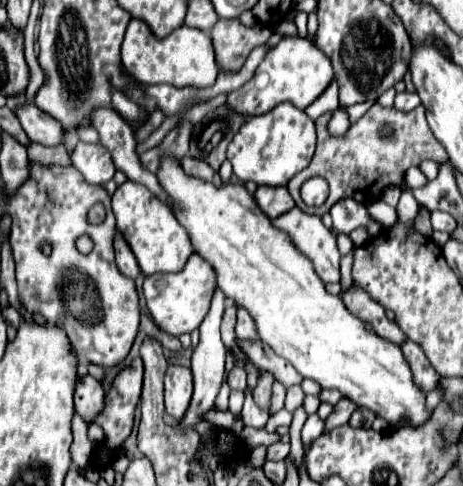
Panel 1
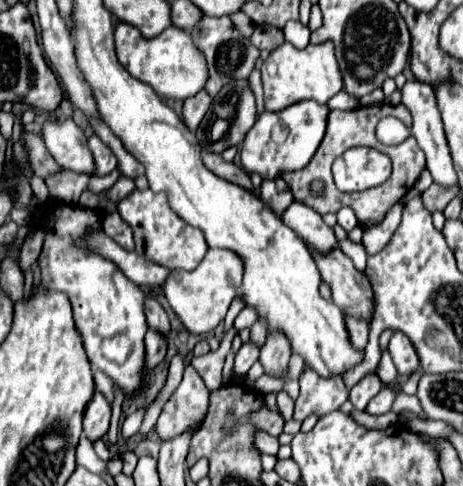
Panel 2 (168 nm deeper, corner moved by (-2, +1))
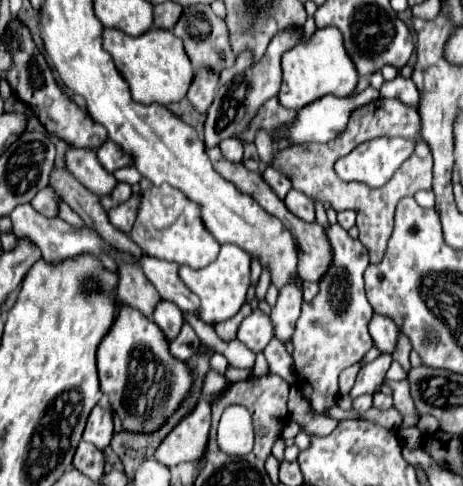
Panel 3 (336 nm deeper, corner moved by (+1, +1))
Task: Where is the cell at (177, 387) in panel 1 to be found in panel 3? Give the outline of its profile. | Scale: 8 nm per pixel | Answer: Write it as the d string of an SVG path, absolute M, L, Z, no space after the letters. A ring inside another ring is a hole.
M200 400L190 416L186 416L158 446L154 458L172 468L182 462L200 462L208 448L210 434L210 402Z

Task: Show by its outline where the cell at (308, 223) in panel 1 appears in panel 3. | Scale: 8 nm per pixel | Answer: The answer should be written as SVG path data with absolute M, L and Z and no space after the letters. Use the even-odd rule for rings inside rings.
M290 190L284 198L284 204L288 206L288 210L292 214L296 214L298 218L306 220L306 222L314 222L314 204L308 196L304 196L304 192L300 190Z

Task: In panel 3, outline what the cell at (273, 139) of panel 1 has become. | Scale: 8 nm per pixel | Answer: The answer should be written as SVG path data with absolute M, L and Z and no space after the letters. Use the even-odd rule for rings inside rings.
M368 86L366 90L362 90L360 94L350 94L350 96L322 96L320 100L316 100L314 104L308 104L306 108L298 110L298 116L296 116L296 122L290 124L290 126L282 126L278 130L278 134L286 140L292 140L294 144L310 144L310 142L328 142L328 140L334 140L334 136L340 136L340 132L344 132L346 124L348 124L348 116L364 106L364 104L370 104L372 100L378 100L378 90L374 90L372 86Z

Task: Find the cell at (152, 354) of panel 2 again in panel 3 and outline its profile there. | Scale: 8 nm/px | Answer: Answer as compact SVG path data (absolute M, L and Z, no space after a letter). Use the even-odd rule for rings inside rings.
M160 300L156 304L152 320L160 326L160 330L166 334L168 340L174 340L178 336L178 332L182 328L182 322L184 322L182 310L176 304L168 302L168 300Z

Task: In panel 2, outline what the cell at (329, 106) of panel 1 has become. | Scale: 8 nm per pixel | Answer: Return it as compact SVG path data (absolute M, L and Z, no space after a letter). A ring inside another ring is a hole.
M339 92L339 94L335 94L335 98L331 98L327 102L327 106L329 106L329 110L353 110L353 108L359 106L359 100L349 96L347 92L345 94Z

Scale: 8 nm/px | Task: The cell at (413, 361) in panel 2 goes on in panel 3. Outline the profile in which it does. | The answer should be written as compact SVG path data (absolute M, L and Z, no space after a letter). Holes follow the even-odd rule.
M374 314L372 320L368 322L368 330L370 330L370 336L374 340L374 346L380 350L380 352L392 352L394 346L396 346L396 338L398 338L398 328L396 324L392 322L392 318L388 316L380 316L380 314Z

